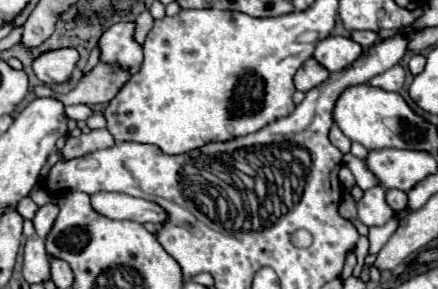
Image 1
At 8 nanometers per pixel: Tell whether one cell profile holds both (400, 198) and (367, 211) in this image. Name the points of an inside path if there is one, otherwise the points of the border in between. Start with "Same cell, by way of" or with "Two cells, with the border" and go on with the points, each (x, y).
Two cells, with the border (386, 190), (386, 203), (388, 203), (388, 205), (392, 208), (392, 211), (395, 211), (396, 215)

